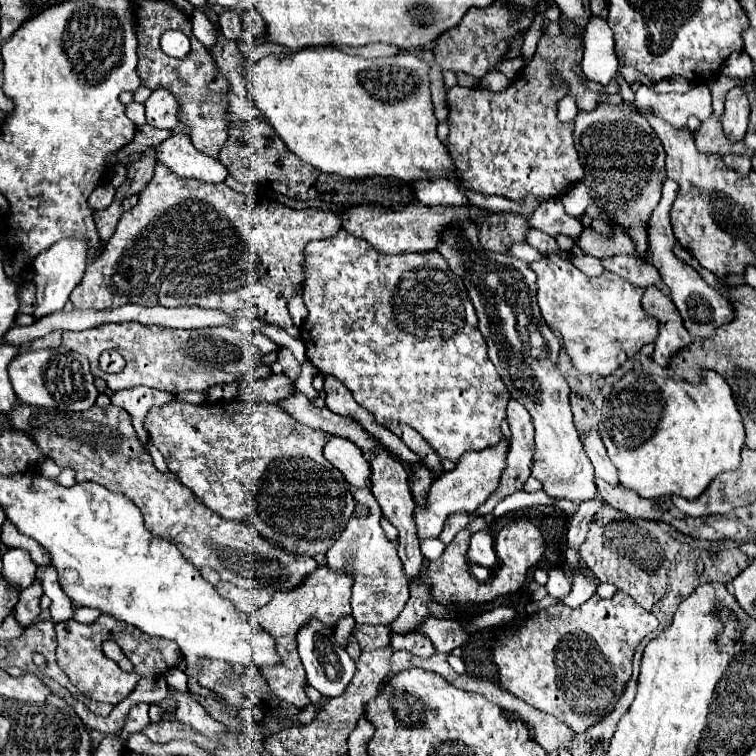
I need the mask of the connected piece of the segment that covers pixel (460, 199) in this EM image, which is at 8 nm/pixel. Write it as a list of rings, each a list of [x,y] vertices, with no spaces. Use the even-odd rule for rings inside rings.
[[[447,177],[429,179],[429,181],[415,181],[413,183],[415,197],[423,205],[469,205],[467,197],[461,189],[451,183]]]

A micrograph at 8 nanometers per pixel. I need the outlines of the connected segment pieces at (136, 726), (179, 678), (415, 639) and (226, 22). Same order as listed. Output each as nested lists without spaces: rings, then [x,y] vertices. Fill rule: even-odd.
[[[139,703],[139,705],[131,707],[131,711],[129,711],[129,715],[127,715],[127,721],[125,721],[125,727],[123,727],[123,733],[125,733],[125,735],[143,733],[143,729],[149,725],[147,709],[149,709],[147,703]]]
[[[177,668],[170,669],[166,675],[167,685],[178,691],[185,691],[188,689],[187,680],[188,677],[184,672]]]
[[[393,633],[389,647],[391,651],[409,651],[417,657],[431,657],[435,653],[429,637],[421,637],[421,633]]]
[[[223,11],[219,15],[219,25],[221,25],[221,31],[227,39],[237,39],[241,33],[241,27],[243,27],[241,17],[235,11]]]

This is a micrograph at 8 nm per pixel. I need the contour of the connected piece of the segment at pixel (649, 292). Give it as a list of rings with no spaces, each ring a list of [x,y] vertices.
[[[655,285],[645,287],[641,305],[647,315],[655,317],[659,321],[659,335],[655,341],[655,351],[653,351],[653,361],[665,367],[669,363],[669,357],[689,345],[693,339],[685,331],[681,315],[677,313],[677,307],[673,301]]]

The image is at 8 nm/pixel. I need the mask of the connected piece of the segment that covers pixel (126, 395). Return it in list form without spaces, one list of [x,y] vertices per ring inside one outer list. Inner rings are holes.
[[[133,387],[133,389],[115,392],[110,399],[112,405],[125,409],[131,415],[137,436],[143,447],[147,449],[148,433],[143,426],[145,413],[153,405],[163,405],[163,403],[173,401],[173,394],[163,393],[163,391],[157,391],[157,389],[149,389],[149,387]]]

